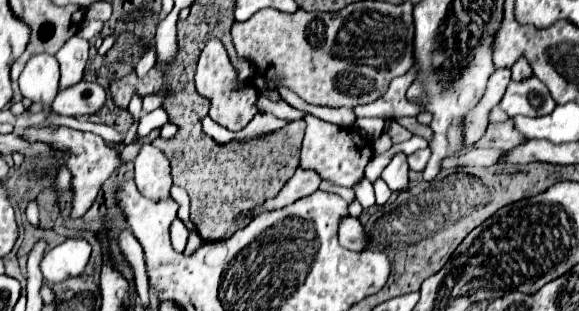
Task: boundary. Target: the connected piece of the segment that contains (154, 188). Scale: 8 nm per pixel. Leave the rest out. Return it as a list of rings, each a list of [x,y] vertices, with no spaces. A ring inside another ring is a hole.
[[[152,144],[142,146],[140,154],[134,160],[136,168],[136,186],[140,188],[142,196],[150,200],[164,200],[170,198],[172,188],[172,174],[168,158],[154,148]]]

